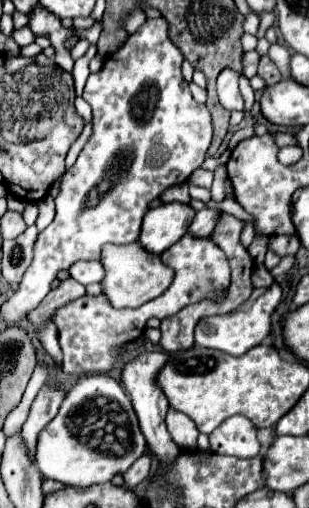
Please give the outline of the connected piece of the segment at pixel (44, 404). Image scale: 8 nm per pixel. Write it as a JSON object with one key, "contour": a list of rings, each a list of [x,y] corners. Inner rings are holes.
{"contour":[[[41,387],[39,395],[35,397],[33,405],[31,405],[31,413],[21,429],[21,439],[29,451],[31,461],[35,461],[35,447],[37,447],[37,437],[39,433],[45,429],[45,425],[49,421],[53,421],[53,417],[59,411],[59,405],[63,401],[65,393],[59,387]]]}

